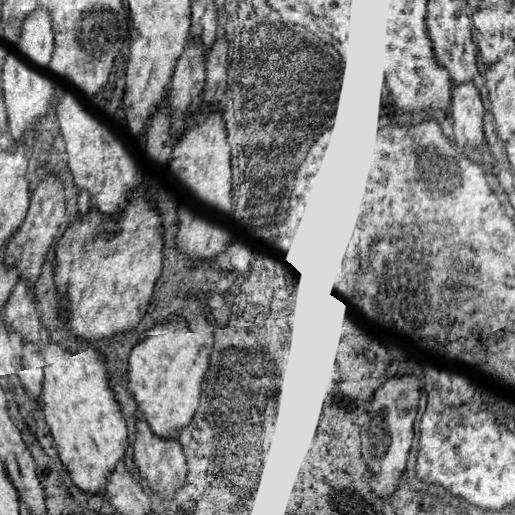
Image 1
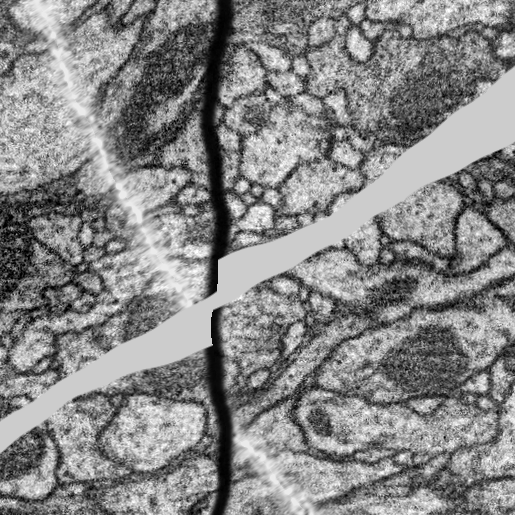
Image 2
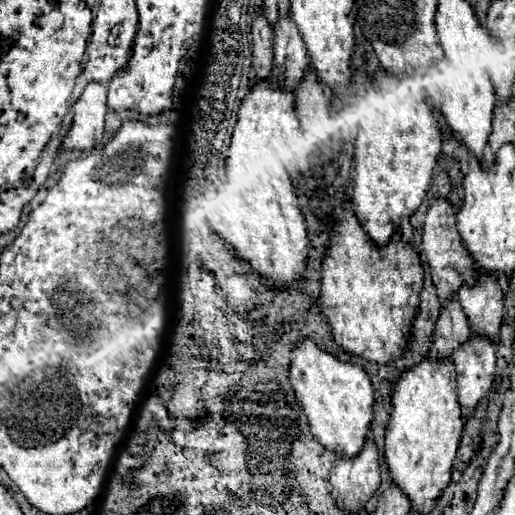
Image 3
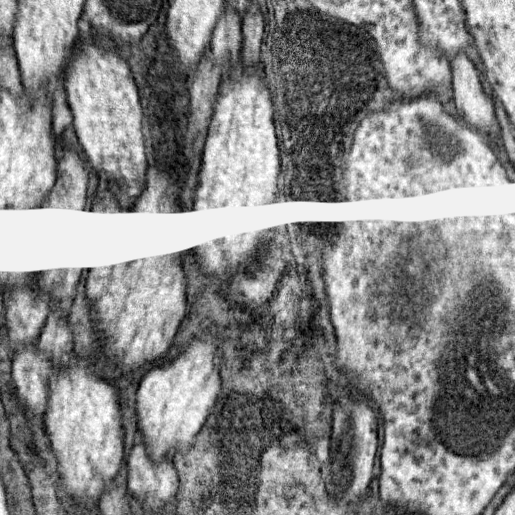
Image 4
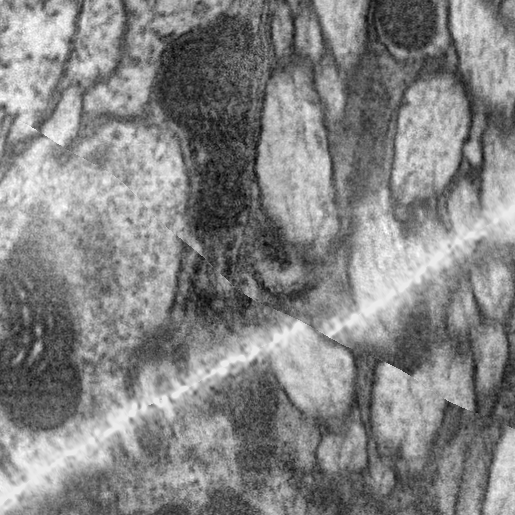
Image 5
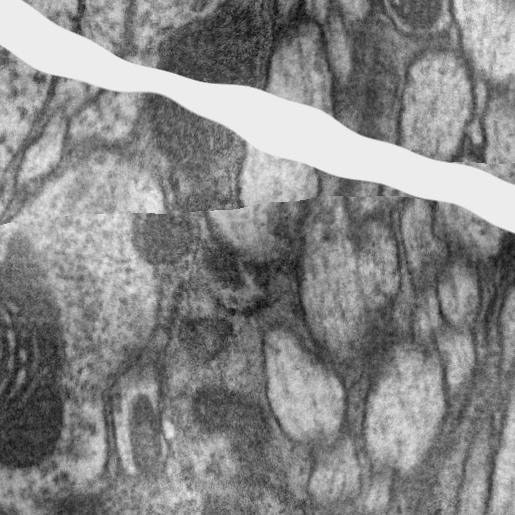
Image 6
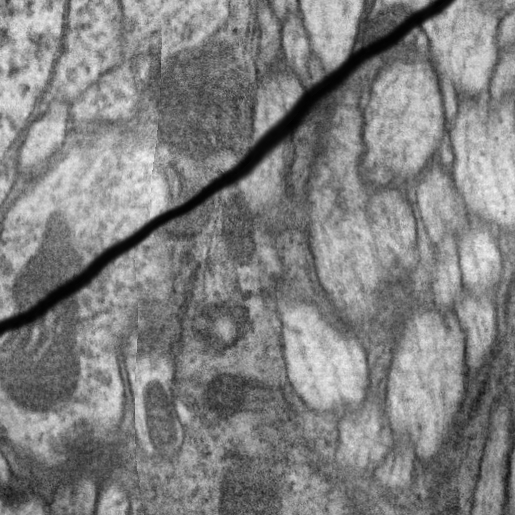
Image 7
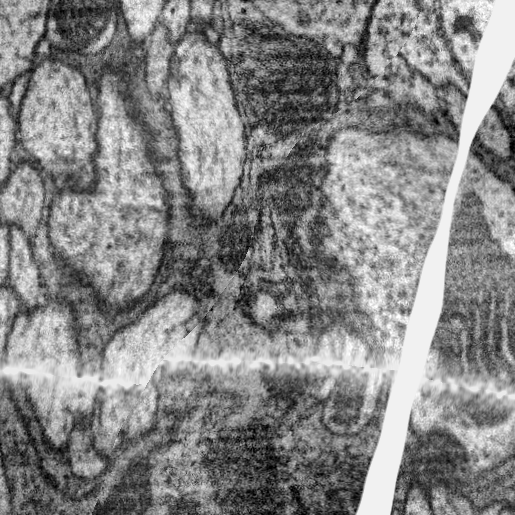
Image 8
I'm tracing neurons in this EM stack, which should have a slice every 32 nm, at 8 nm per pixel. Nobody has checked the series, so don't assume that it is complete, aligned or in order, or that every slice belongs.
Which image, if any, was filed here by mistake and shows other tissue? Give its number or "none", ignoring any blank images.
2

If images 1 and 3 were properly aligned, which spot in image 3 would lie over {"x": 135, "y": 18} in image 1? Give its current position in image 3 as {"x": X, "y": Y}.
{"x": 349, "y": 4}

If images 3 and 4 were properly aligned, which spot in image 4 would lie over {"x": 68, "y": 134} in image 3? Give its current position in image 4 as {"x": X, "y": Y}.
{"x": 486, "y": 102}

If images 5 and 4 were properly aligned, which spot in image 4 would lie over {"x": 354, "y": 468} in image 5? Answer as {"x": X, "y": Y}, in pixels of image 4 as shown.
{"x": 139, "y": 489}

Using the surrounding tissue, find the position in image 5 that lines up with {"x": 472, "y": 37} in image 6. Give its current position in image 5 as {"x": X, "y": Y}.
{"x": 471, "y": 53}

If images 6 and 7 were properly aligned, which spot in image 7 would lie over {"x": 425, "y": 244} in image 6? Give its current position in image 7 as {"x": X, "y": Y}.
{"x": 444, "y": 222}

